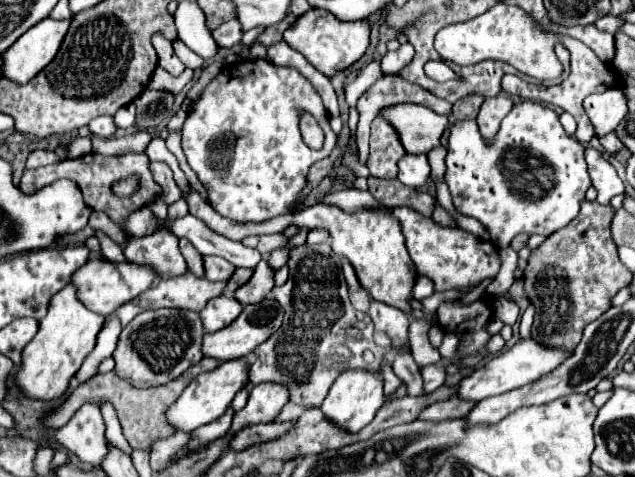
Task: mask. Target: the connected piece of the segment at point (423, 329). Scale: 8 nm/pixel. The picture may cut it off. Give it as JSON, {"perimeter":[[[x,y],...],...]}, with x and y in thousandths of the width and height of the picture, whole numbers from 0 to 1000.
{"perimeter":[[[649,671],[646,675],[646,738],[658,767],[683,763],[693,755],[690,734],[674,713],[677,679],[671,671]]]}

